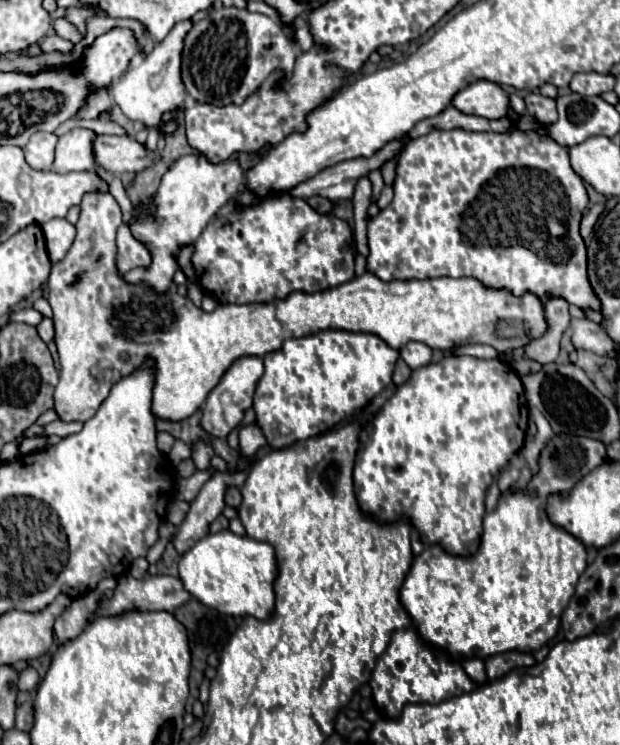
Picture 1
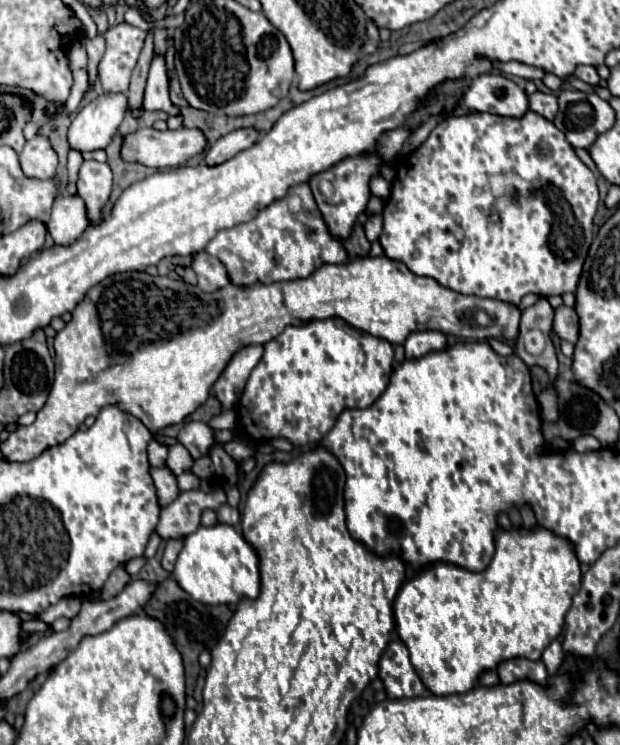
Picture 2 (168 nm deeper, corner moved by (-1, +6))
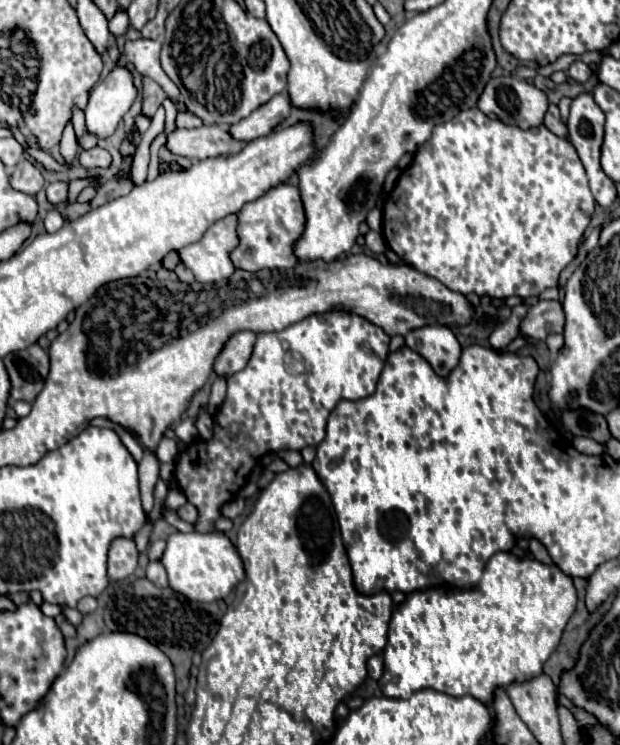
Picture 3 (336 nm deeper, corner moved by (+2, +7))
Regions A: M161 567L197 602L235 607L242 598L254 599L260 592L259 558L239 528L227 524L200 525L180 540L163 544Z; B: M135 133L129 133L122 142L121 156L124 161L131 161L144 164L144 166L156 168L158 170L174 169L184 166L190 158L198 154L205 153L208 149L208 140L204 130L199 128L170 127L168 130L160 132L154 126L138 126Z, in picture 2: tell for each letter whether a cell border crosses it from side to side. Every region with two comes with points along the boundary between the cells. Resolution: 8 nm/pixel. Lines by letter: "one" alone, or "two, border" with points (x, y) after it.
A: two, border (182, 539), (182, 545), (175, 558), (171, 574)
B: one

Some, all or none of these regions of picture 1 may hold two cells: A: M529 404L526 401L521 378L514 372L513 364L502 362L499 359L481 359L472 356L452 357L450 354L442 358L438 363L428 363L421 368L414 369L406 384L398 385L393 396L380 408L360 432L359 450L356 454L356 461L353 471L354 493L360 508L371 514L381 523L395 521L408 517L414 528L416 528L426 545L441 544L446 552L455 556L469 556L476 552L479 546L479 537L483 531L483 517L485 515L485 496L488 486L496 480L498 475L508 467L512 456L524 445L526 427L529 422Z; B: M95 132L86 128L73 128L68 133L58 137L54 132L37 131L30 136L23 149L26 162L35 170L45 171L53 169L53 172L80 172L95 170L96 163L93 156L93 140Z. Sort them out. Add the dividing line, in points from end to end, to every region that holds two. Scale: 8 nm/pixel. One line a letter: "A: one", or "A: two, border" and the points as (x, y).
A: one
B: two, border (59, 137), (54, 146), (52, 168)

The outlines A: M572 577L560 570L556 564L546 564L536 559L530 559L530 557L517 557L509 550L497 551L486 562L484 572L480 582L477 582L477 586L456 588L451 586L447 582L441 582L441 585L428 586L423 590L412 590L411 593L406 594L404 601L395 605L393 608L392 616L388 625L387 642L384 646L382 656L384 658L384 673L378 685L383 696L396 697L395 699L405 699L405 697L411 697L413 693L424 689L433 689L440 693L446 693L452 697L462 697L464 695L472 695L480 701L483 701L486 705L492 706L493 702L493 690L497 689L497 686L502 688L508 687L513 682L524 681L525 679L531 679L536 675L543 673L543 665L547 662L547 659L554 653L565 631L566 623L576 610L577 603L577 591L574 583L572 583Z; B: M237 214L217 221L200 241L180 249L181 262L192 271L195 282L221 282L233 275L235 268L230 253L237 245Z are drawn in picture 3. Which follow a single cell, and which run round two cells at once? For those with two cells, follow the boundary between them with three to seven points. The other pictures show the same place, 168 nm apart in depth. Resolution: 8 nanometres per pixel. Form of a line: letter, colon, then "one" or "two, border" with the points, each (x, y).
A: one
B: one

